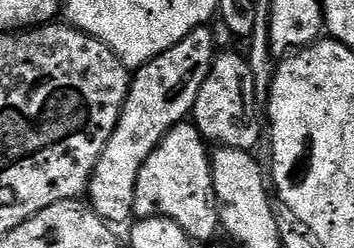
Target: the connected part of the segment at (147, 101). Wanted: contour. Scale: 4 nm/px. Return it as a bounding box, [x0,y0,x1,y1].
[87,25,219,224]

